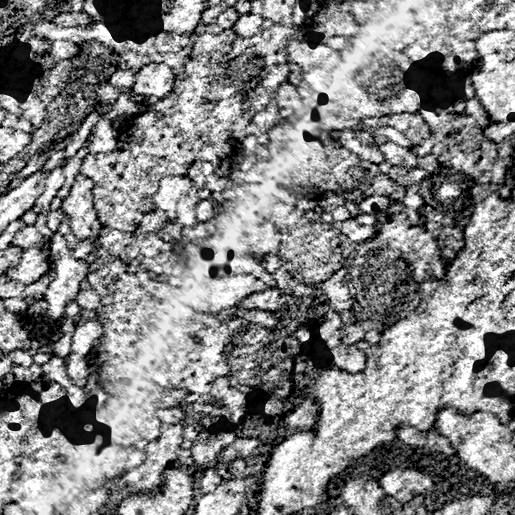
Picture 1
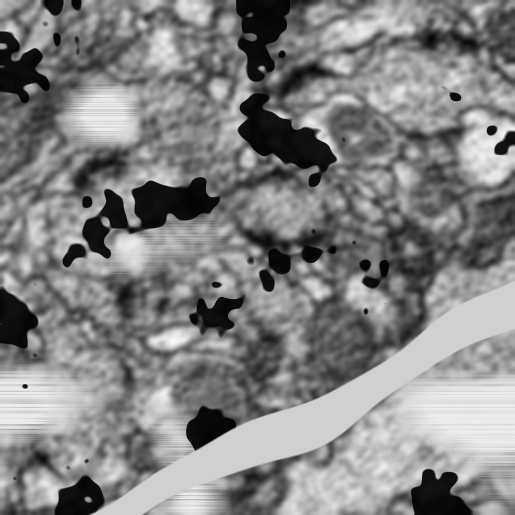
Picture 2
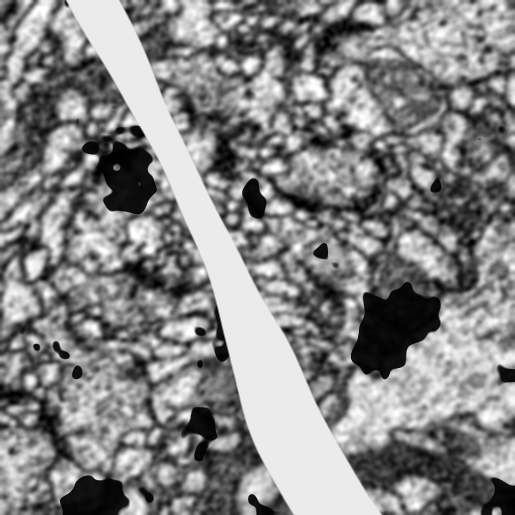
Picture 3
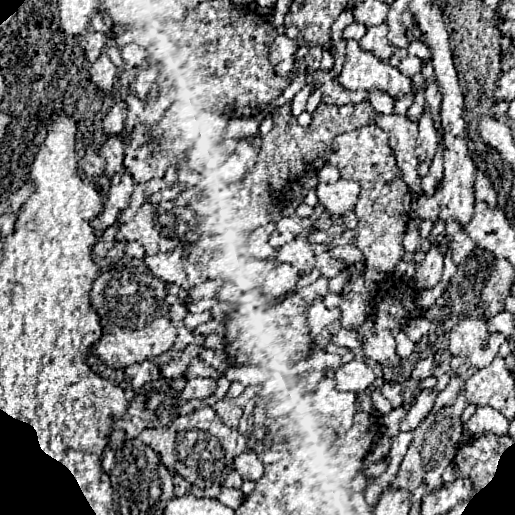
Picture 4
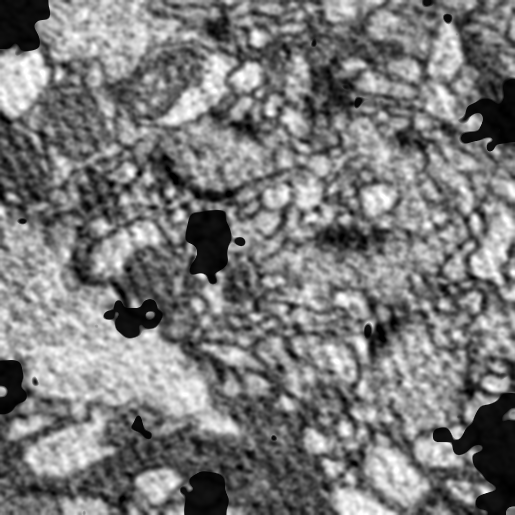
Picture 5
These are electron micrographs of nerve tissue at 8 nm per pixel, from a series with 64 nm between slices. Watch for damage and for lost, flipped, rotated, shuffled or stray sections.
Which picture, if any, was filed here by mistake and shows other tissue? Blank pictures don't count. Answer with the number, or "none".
none

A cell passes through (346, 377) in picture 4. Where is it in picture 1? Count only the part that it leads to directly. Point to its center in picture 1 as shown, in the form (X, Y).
(304, 53)

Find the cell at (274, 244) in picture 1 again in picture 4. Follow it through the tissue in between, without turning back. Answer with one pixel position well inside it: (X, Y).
(258, 245)

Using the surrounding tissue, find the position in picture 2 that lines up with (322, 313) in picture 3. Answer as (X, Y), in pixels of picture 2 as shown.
(257, 356)

